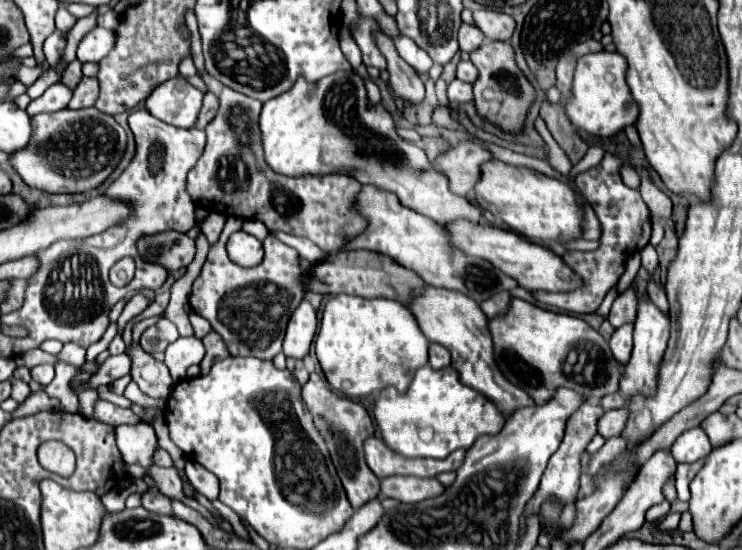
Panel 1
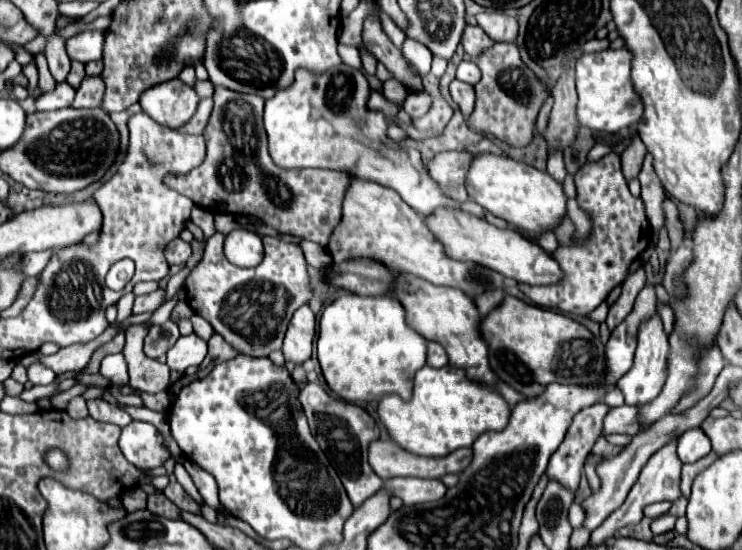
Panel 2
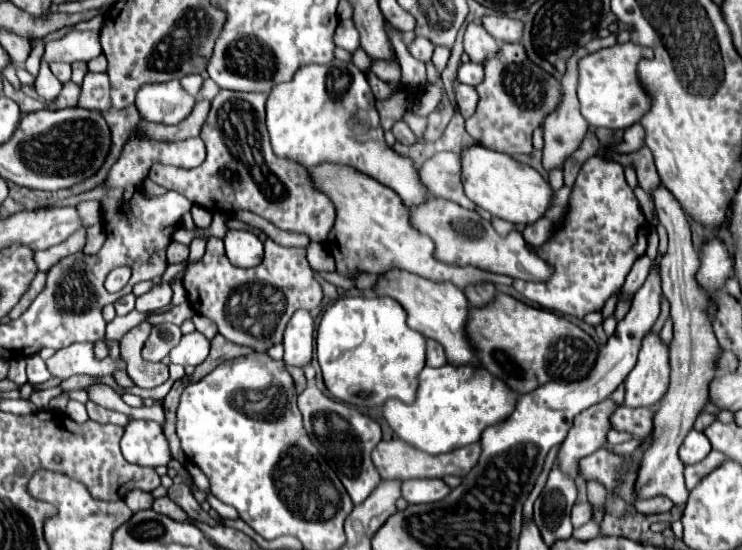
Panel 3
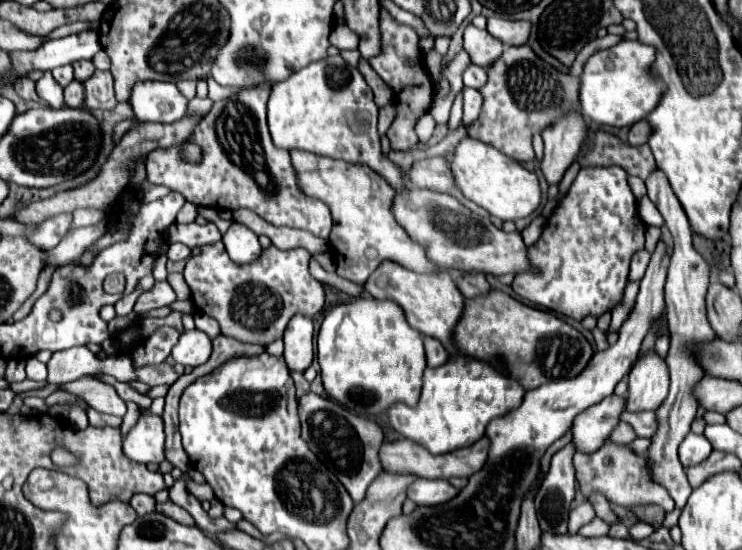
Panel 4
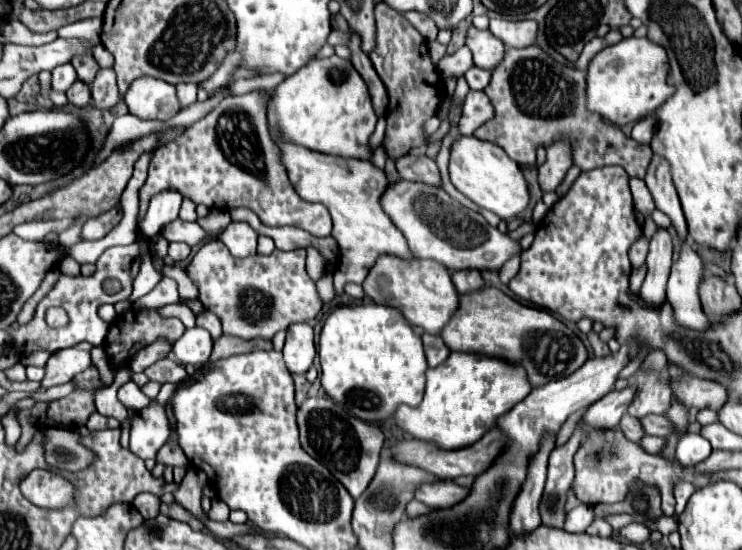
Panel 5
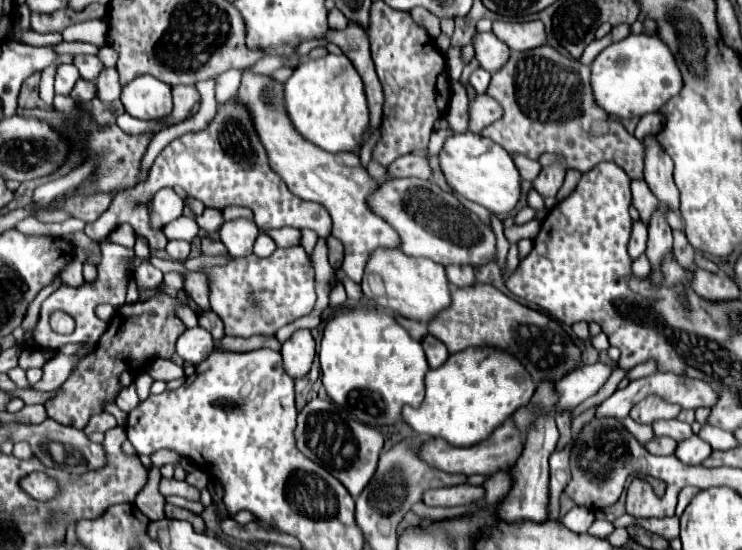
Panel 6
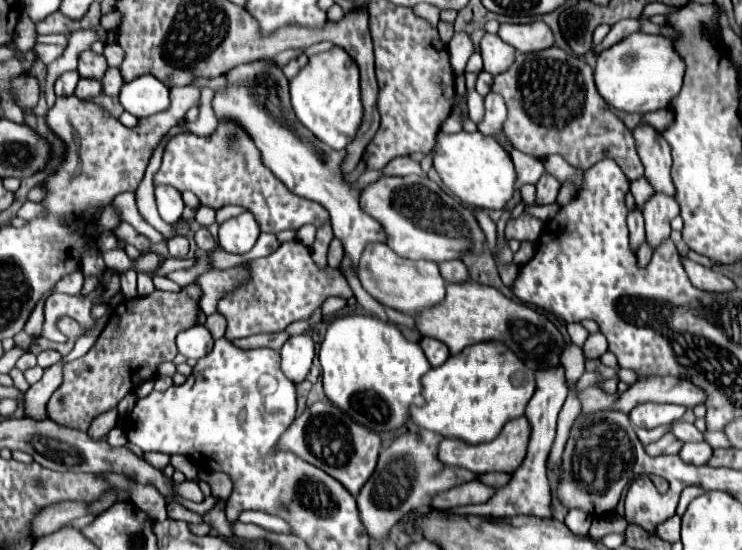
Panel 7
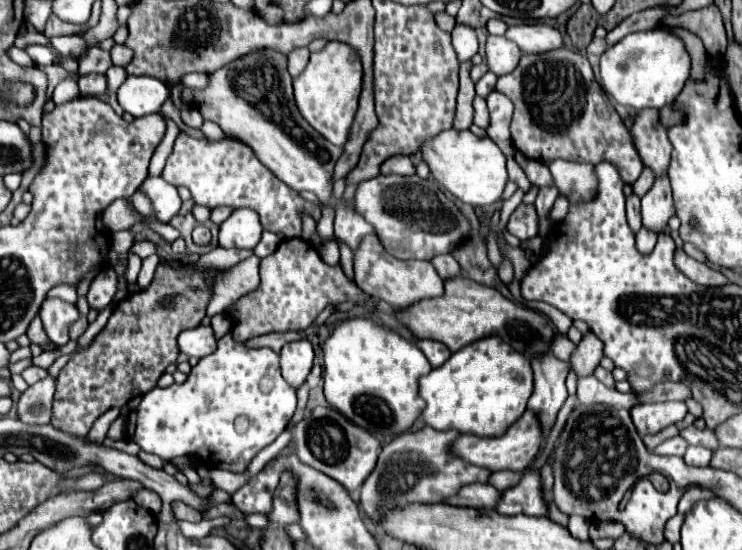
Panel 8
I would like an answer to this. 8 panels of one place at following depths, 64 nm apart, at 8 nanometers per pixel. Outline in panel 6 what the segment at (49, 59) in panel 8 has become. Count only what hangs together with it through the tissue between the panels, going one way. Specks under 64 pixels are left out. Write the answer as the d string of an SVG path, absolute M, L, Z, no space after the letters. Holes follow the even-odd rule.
M60 42L58 44L58 48L56 48L58 52L62 52L62 54L91 54L97 55L99 48L94 46L93 44L86 42Z

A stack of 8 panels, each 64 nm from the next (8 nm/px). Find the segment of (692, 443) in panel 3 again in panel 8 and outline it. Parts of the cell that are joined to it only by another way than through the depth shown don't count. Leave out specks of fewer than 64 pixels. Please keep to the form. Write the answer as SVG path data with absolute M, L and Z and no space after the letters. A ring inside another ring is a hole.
M688 446L686 454L684 454L684 462L688 466L708 466L710 458L712 458L712 452L702 446Z

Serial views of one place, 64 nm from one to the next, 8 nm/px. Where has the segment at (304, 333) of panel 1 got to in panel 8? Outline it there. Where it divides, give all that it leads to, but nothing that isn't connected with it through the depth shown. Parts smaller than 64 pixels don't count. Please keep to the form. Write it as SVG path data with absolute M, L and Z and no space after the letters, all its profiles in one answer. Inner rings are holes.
M306 338L288 342L280 352L282 376L294 388L298 388L306 380L306 376L312 368L312 362L314 362L314 348Z

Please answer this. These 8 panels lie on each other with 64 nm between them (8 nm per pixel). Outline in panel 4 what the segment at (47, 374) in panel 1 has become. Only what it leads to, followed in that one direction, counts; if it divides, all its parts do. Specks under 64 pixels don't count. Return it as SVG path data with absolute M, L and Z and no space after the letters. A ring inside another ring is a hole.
M28 358L26 362L26 374L30 380L36 380L36 382L42 382L46 380L46 364L36 360L36 358Z

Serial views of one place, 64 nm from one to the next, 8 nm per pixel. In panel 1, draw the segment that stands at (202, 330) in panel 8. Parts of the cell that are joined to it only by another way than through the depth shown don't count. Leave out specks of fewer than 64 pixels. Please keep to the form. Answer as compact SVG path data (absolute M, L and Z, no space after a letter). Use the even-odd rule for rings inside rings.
M196 336L178 338L164 352L164 364L168 366L174 382L184 380L188 366L198 364L202 358L204 358L204 346L202 340L198 340Z

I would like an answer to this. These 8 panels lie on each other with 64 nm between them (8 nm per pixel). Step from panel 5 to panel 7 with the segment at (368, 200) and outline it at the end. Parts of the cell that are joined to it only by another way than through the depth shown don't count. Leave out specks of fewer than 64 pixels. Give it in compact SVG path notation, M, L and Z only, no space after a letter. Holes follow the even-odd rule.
M268 60L236 66L228 72L228 78L228 90L216 92L212 100L218 120L236 118L236 122L252 136L254 144L262 152L264 164L274 172L274 176L280 178L296 196L320 202L330 212L334 236L344 244L346 256L356 272L364 248L372 242L386 242L388 234L380 222L370 218L360 208L360 190L344 180L340 166L346 158L346 150L330 150L318 138L308 134L308 130L292 114L288 80L284 78L282 70L272 66ZM336 296L326 298L326 300L324 300L324 304L322 304L322 314L324 314L324 316L334 314L334 312L342 310L344 306L346 306L346 300L344 300L344 298L336 298Z

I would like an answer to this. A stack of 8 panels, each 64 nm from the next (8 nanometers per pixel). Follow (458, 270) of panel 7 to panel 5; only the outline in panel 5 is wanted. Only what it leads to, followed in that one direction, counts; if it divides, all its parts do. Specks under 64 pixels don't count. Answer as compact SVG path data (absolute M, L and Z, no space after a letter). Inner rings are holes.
M460 270L456 274L452 274L452 280L454 280L454 286L458 290L458 294L470 294L470 292L476 292L480 288L484 288L484 280L482 280L482 274L476 272L476 270Z

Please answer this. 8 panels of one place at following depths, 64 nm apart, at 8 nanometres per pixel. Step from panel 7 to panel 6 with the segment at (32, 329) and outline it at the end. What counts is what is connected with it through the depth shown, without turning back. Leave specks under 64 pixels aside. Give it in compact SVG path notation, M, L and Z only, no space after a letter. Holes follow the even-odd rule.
M56 276L54 282L48 284L44 290L40 290L40 294L30 302L30 306L28 306L28 310L26 310L26 316L24 316L24 320L22 320L22 328L24 328L24 330L30 330L30 328L36 324L38 312L40 312L40 304L42 304L58 286L60 286L60 276Z

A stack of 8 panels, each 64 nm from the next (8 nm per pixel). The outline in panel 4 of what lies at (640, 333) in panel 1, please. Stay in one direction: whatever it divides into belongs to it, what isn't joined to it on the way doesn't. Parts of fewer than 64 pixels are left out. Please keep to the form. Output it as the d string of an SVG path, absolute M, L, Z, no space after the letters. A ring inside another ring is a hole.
M648 350L628 374L626 410L642 412L656 410L668 396L668 366L656 350Z

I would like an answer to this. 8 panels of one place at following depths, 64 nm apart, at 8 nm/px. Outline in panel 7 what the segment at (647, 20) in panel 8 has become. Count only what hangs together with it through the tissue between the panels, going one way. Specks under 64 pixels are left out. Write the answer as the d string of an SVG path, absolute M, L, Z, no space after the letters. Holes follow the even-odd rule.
M628 18L628 20L620 20L620 22L616 22L612 28L610 28L610 32L608 32L608 36L600 42L600 44L594 44L592 46L592 52L594 54L600 54L602 50L606 50L606 48L610 48L610 46L614 46L616 42L620 42L620 40L624 40L626 36L630 36L630 34L634 34L634 32L638 32L638 18L636 20L632 20L632 18Z

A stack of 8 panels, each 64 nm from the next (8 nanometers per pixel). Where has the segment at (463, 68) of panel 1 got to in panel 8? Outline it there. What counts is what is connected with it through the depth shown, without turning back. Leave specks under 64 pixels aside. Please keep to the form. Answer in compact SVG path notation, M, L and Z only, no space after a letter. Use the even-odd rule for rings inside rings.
M486 72L478 82L476 82L476 94L486 98L492 90L494 90L494 84L496 84L496 74L492 72Z

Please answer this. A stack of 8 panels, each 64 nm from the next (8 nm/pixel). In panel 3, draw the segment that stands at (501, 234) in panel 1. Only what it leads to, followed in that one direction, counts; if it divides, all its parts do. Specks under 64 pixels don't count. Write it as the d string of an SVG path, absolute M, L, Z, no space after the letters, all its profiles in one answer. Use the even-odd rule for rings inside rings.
M430 198L422 206L410 208L410 216L414 228L428 234L436 242L434 256L446 264L456 264L456 266L470 264L480 270L506 274L510 278L522 278L528 282L548 282L548 278L552 278L554 274L552 266L536 254L536 248L526 244L524 236L518 230L500 236L488 220L480 218L474 210L466 210L450 200Z

